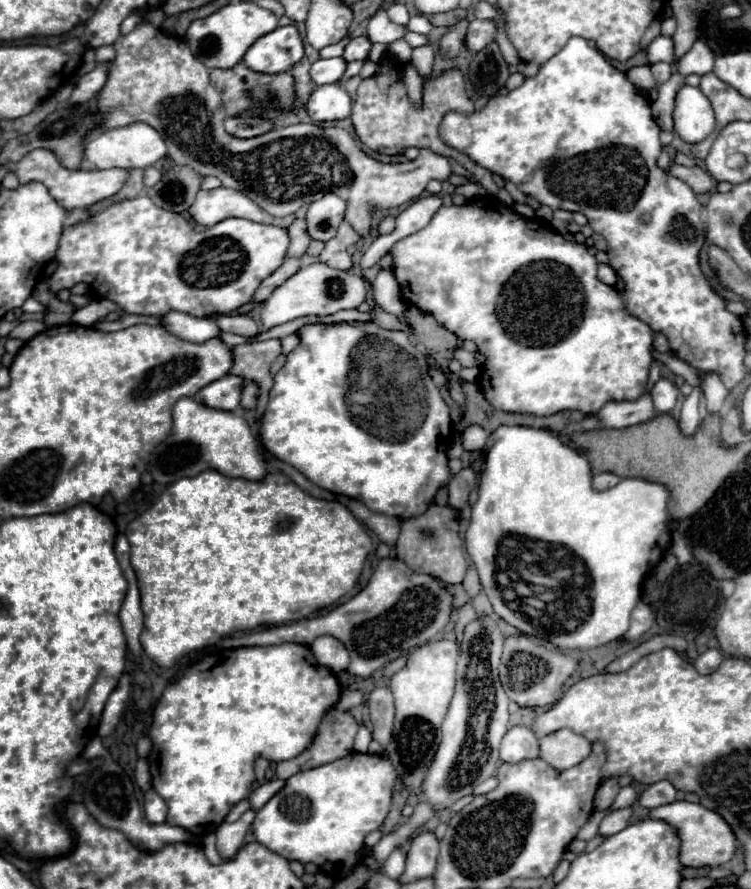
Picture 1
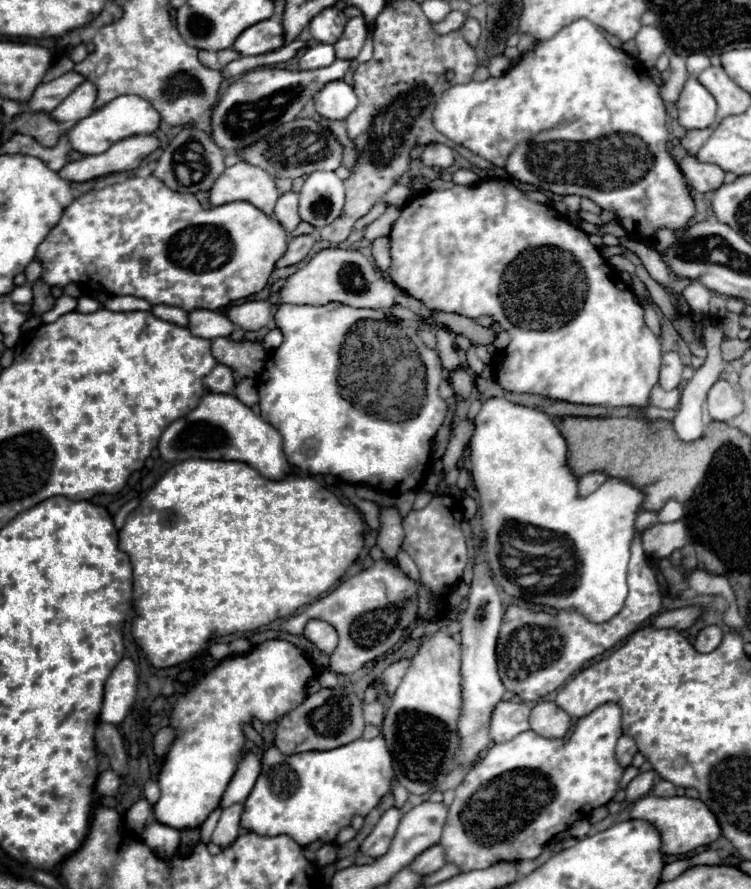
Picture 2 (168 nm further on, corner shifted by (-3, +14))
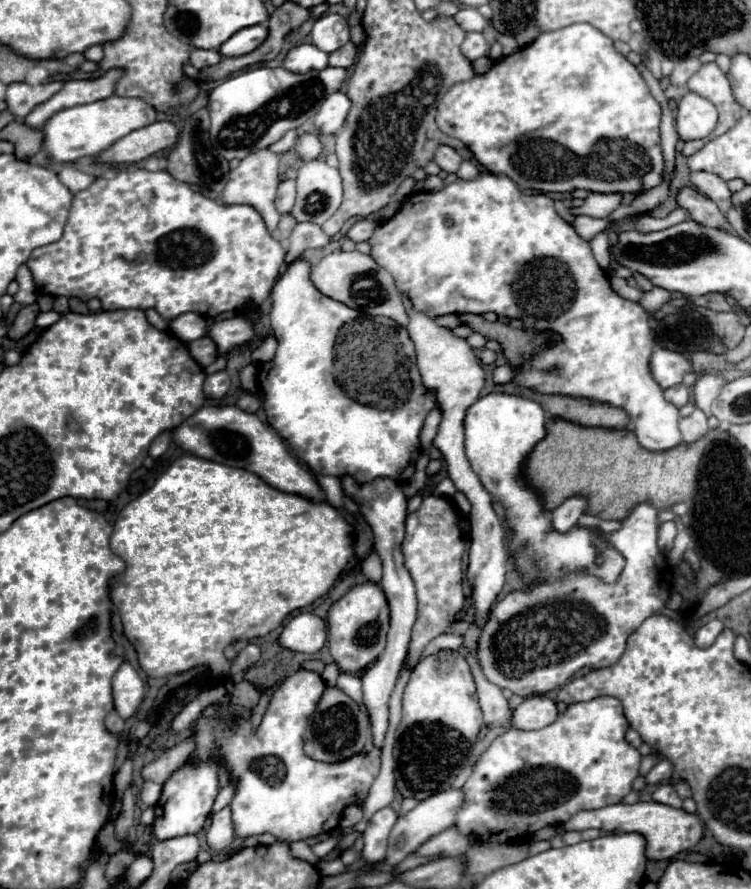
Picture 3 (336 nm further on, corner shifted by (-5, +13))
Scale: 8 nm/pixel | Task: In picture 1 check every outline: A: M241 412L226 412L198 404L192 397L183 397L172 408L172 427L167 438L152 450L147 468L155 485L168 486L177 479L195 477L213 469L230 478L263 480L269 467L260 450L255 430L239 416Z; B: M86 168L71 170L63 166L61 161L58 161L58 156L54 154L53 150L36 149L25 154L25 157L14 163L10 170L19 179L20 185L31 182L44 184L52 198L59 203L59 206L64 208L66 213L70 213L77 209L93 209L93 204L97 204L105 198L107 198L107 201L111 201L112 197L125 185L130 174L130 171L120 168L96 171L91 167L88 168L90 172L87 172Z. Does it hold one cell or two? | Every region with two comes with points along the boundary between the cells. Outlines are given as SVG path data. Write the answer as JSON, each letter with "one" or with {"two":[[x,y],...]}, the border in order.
{"A":"one","B":"one"}

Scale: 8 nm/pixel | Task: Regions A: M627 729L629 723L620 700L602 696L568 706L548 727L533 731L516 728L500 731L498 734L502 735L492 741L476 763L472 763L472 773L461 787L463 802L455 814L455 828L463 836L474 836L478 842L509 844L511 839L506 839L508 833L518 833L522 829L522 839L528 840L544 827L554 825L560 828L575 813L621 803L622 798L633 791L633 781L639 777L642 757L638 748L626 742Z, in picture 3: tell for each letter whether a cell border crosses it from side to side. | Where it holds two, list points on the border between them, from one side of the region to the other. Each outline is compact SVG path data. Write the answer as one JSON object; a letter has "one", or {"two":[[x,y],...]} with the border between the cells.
{"A":"one"}

